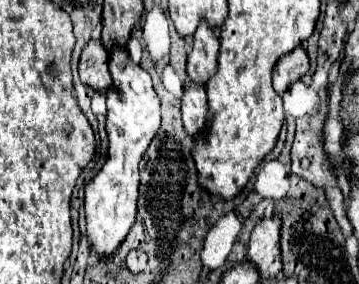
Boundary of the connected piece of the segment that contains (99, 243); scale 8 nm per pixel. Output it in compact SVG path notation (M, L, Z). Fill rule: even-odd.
M113 46L109 52L109 74L113 78L111 88L107 90L107 136L109 136L109 154L97 176L85 186L85 216L87 216L87 236L91 248L97 250L101 258L111 256L117 246L125 240L129 228L135 222L137 214L137 196L139 196L139 160L159 130L159 96L151 86L151 76L131 60L125 48Z

